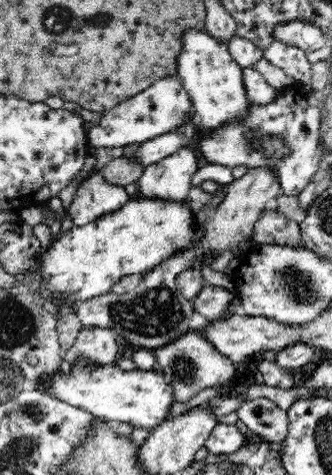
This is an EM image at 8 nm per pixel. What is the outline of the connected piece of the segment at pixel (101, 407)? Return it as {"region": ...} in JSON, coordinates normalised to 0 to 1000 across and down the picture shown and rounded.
{"region":[[[235,756],[217,768],[211,792],[181,785],[136,815],[139,827],[223,857],[280,867],[307,882],[389,891],[401,903],[464,905],[506,888],[524,853],[524,815],[470,775],[401,781],[361,777],[355,768],[274,768],[262,756]]]}

